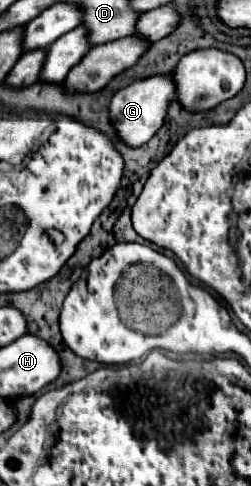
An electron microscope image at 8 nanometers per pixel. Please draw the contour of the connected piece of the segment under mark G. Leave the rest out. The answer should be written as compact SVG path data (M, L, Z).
M154 76L154 78L144 78L144 80L136 80L130 86L118 90L112 96L108 114L110 114L110 124L116 130L116 136L128 144L130 148L138 148L142 144L146 144L162 126L166 110L168 110L168 102L170 98L174 98L176 86L172 76Z

